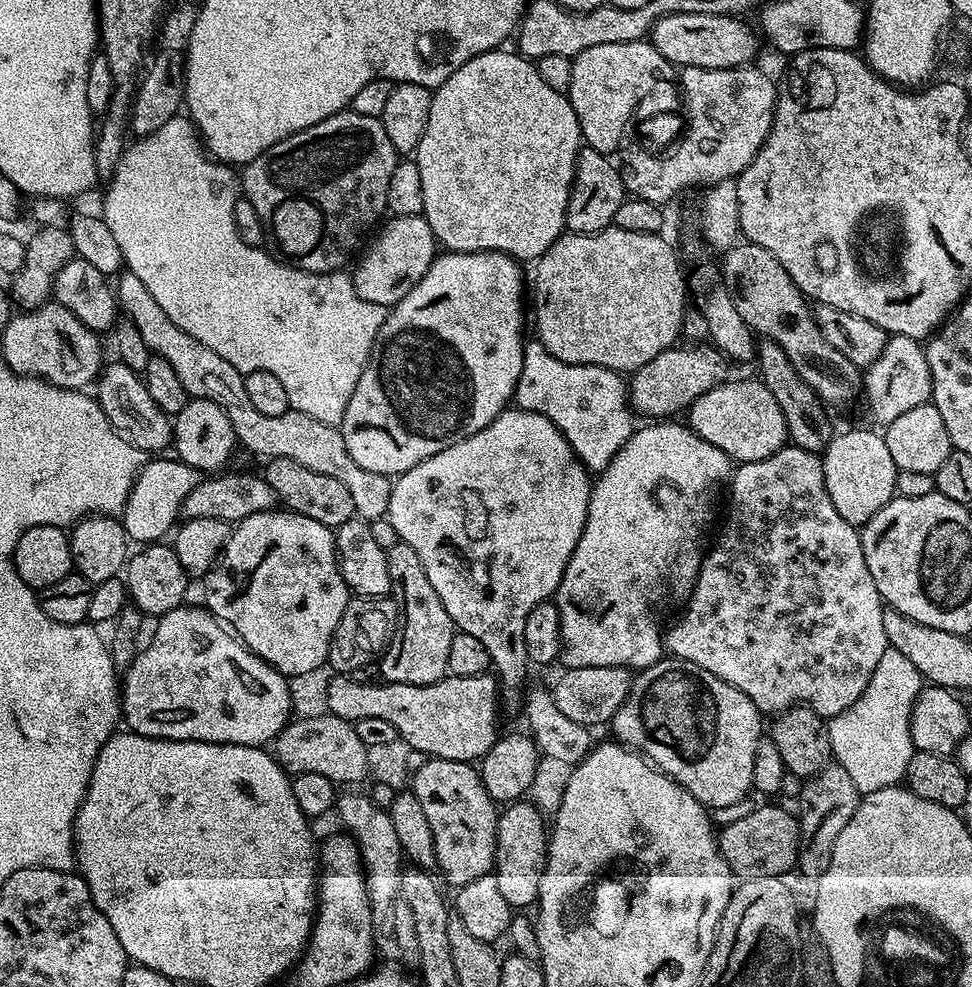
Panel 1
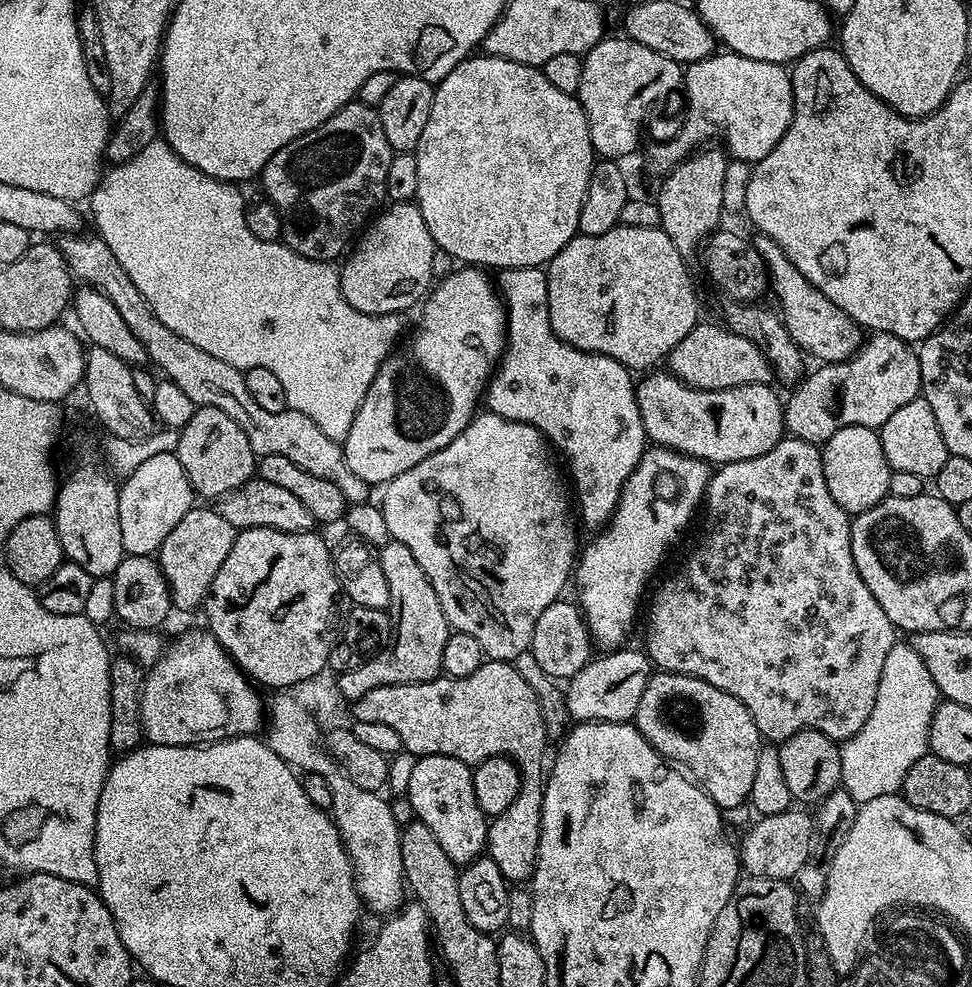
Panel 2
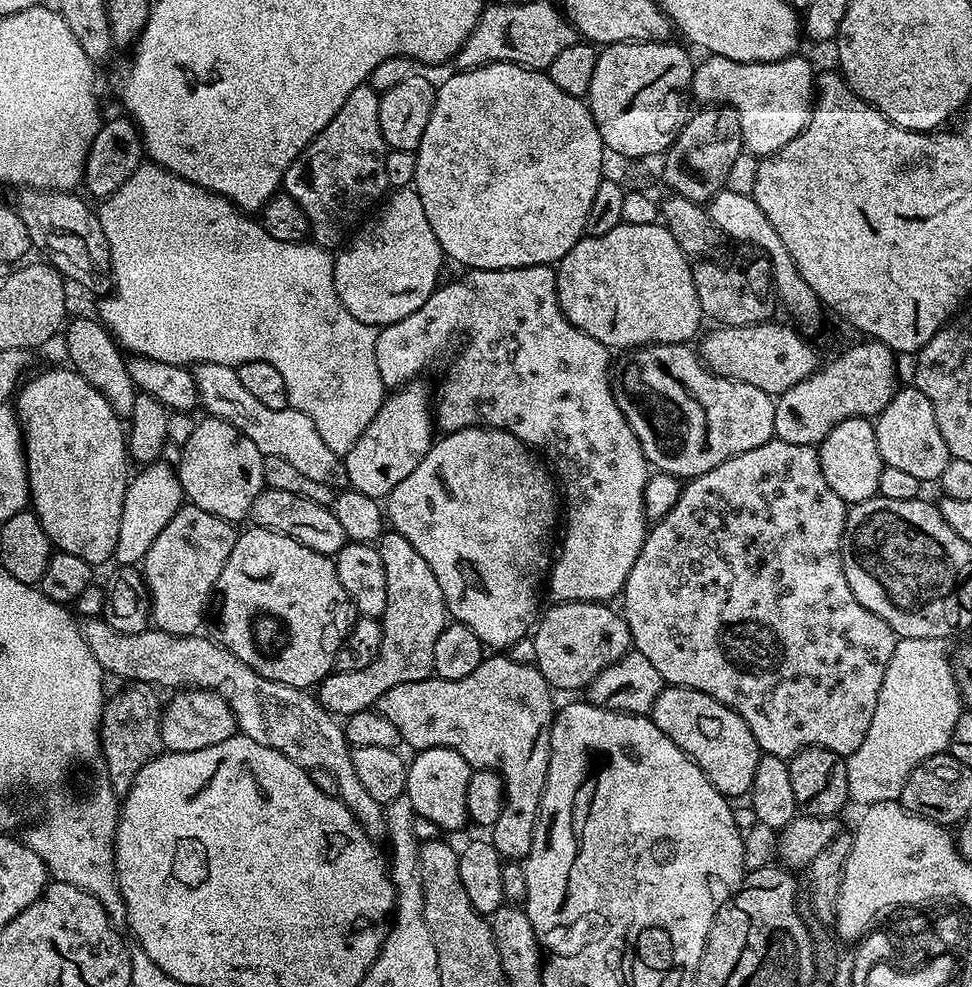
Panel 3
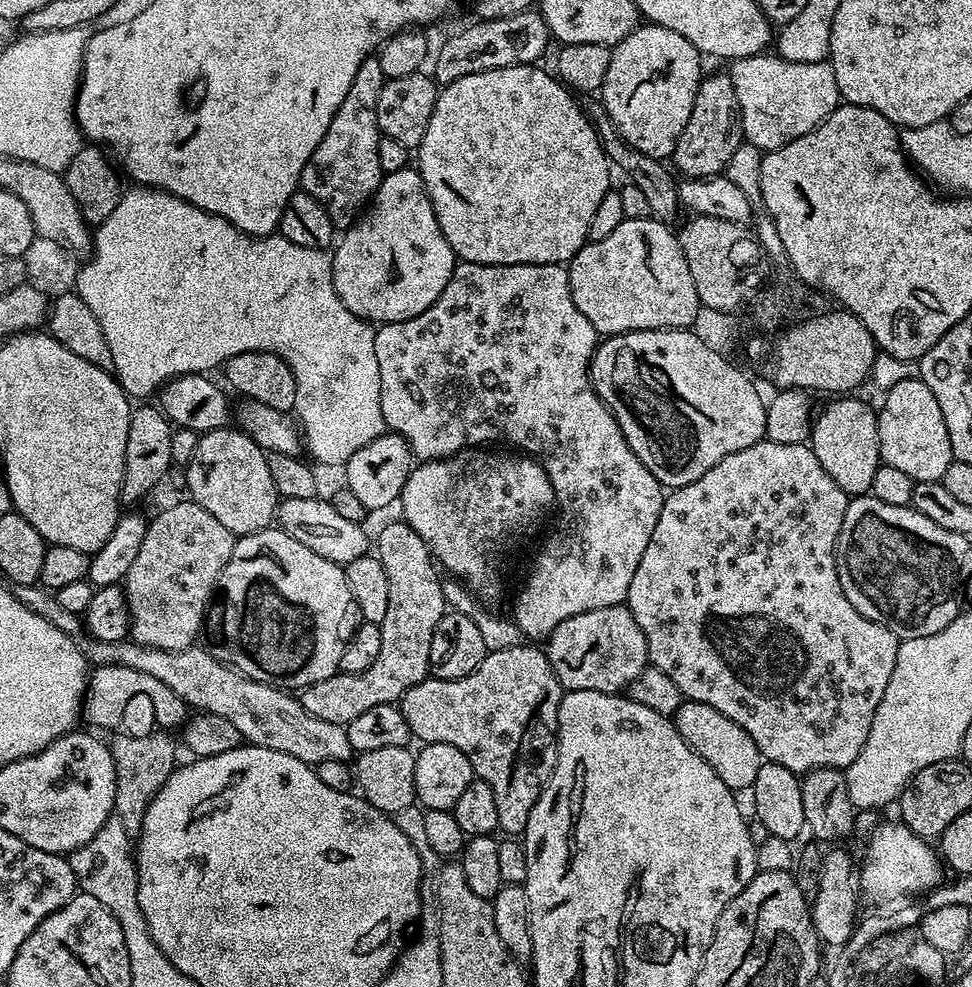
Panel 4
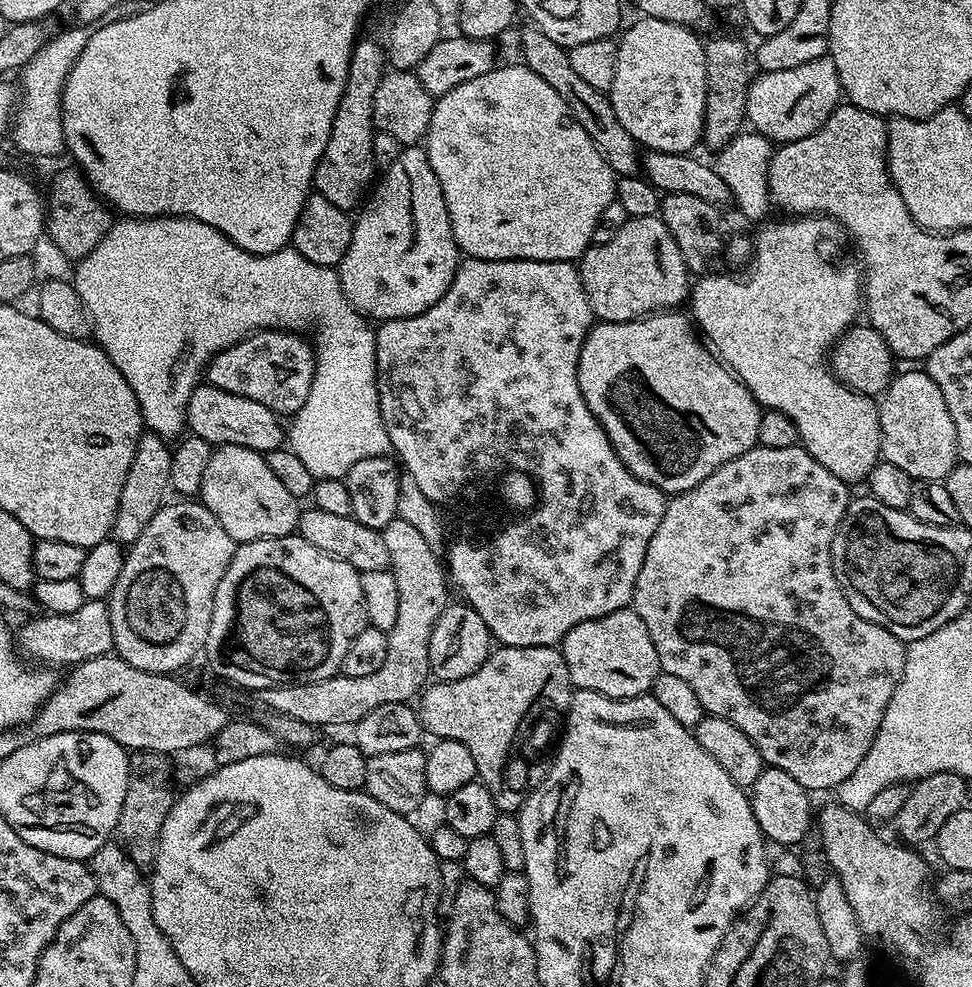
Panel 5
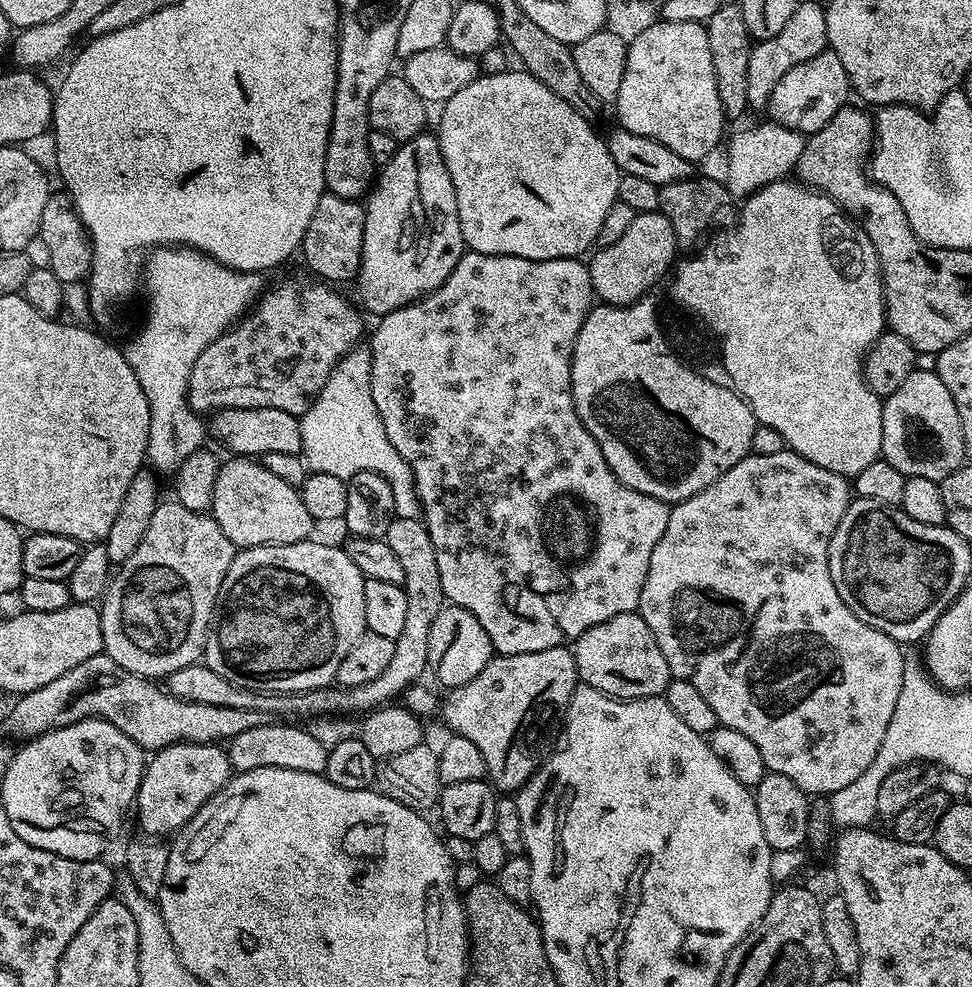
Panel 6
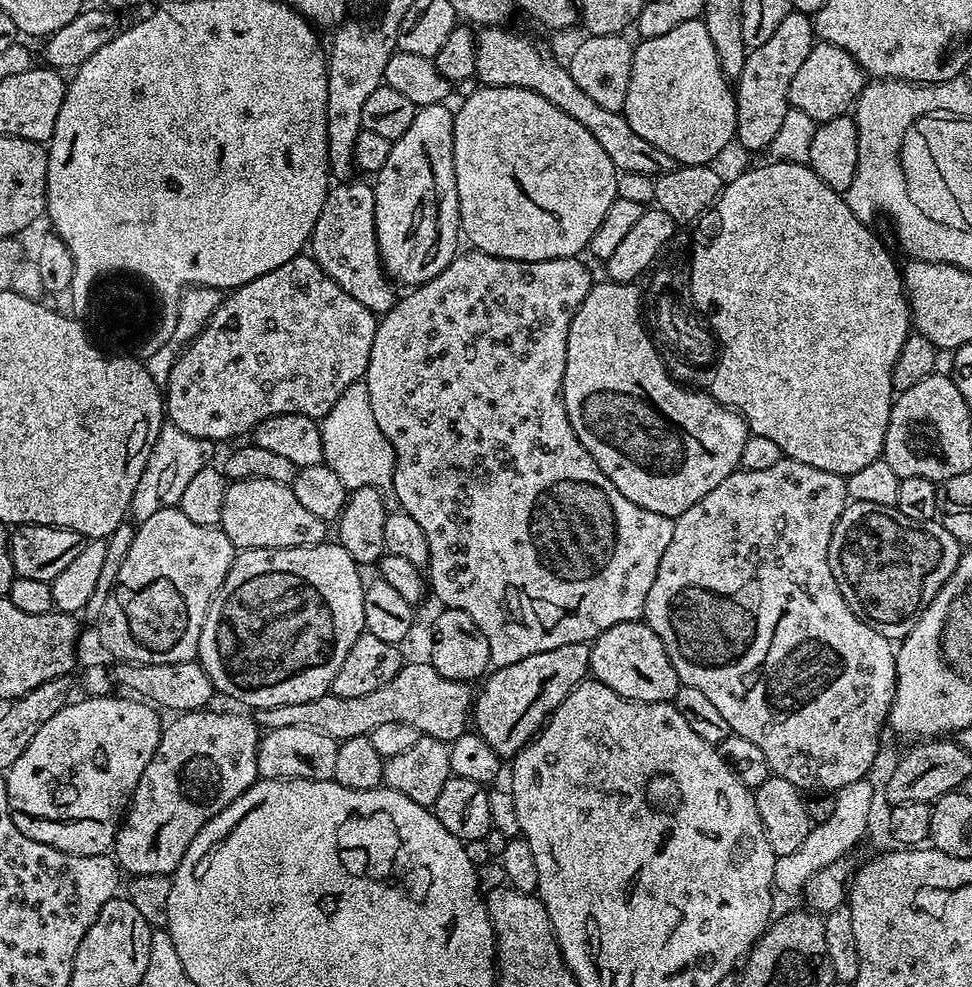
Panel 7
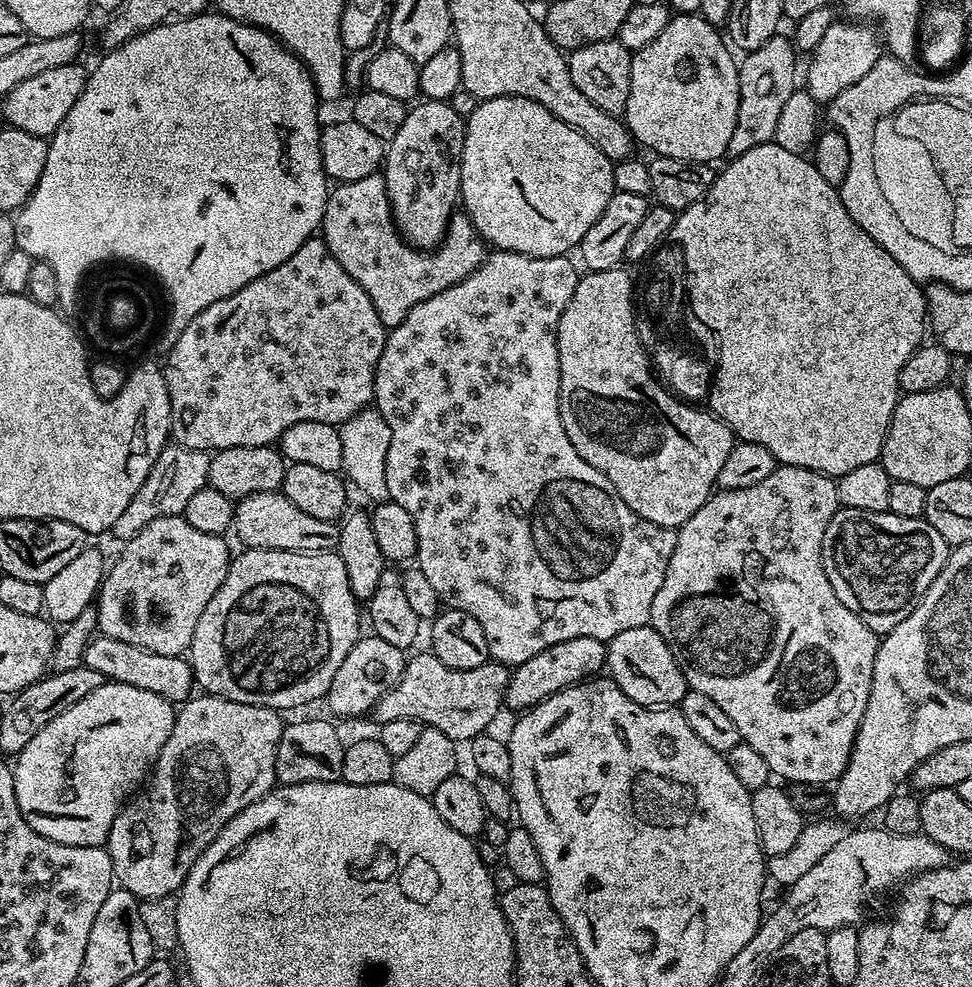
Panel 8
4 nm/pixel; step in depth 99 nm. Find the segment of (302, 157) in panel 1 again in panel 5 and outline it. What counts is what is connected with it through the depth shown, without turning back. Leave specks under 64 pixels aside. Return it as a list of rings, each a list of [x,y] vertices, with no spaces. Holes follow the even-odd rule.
[[[357,39],[352,51],[350,70],[346,74],[346,86],[342,98],[338,102],[330,138],[326,142],[326,150],[318,162],[316,172],[312,175],[314,188],[319,196],[326,198],[329,202],[334,202],[334,206],[338,206],[346,213],[351,213],[361,207],[362,201],[373,183],[374,93],[378,91],[378,82],[382,82],[386,71],[385,45],[381,41],[379,44],[376,40],[364,39]]]

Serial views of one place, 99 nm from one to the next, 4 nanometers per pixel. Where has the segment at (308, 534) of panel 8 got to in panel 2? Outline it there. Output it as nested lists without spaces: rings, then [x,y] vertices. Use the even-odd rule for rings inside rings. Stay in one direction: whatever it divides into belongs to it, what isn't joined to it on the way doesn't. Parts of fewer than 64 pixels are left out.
[[[197,407],[194,418],[179,429],[174,451],[178,462],[182,462],[182,470],[186,470],[186,478],[190,478],[193,493],[205,496],[208,502],[238,490],[258,472],[258,457],[250,446],[250,438],[242,434],[242,426],[234,418],[217,408]]]

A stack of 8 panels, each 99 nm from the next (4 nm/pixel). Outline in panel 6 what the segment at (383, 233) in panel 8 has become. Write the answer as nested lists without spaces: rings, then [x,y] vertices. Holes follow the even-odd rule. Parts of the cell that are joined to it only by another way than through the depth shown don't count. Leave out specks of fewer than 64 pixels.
[[[325,191],[322,198],[318,198],[318,206],[314,210],[314,218],[310,218],[310,226],[306,226],[306,234],[304,235],[304,243],[302,245],[302,257],[308,263],[308,268],[313,277],[319,278],[324,282],[332,282],[328,280],[352,280],[355,281],[360,275],[360,259],[362,258],[362,234],[366,226],[366,214],[364,213],[365,205],[360,200],[347,200],[346,198],[338,198],[334,193]]]

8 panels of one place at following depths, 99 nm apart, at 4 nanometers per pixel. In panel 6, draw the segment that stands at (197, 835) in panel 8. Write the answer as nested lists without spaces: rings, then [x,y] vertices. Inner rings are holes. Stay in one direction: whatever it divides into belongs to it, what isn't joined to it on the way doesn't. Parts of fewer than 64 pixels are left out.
[[[171,744],[160,749],[145,763],[144,776],[136,791],[134,808],[140,811],[140,828],[144,831],[141,833],[152,838],[164,838],[167,832],[179,832],[215,792],[226,787],[233,775],[234,769],[228,760],[228,753],[220,744]]]

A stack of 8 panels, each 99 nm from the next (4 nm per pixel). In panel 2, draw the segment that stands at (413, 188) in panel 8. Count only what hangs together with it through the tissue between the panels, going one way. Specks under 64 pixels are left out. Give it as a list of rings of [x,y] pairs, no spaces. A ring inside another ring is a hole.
[[[412,202],[406,204],[393,203],[388,207],[385,207],[367,225],[366,231],[359,237],[359,240],[361,239],[360,245],[358,245],[358,240],[355,247],[351,249],[351,252],[353,251],[352,257],[350,257],[350,252],[340,268],[342,294],[346,298],[346,302],[350,302],[350,306],[354,306],[354,310],[362,310],[362,314],[381,316],[382,314],[394,314],[395,312],[407,313],[407,308],[414,307],[413,309],[415,309],[427,297],[434,284],[432,267],[436,264],[438,249],[430,230],[426,230],[426,218],[422,218],[419,208]]]

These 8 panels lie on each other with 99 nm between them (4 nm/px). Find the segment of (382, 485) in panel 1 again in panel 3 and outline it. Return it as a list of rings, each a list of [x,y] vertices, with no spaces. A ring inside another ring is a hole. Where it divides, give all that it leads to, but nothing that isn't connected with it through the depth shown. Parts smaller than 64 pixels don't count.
[[[20,188],[17,191],[14,207],[26,222],[28,237],[38,249],[48,251],[50,264],[61,276],[82,282],[87,290],[95,294],[108,294],[113,291],[112,255],[102,230],[99,215],[87,204],[87,199],[79,200],[72,192],[49,192],[39,188]],[[197,364],[194,375],[196,389],[200,395],[199,403],[205,408],[203,411],[207,415],[222,418],[238,430],[242,430],[242,434],[246,434],[246,438],[250,438],[250,442],[258,446],[263,456],[282,458],[290,462],[290,466],[295,466],[302,474],[306,474],[306,478],[322,482],[333,490],[344,490],[349,487],[342,457],[334,450],[330,450],[326,442],[322,442],[322,434],[318,434],[314,422],[310,422],[306,414],[291,406],[282,410],[270,410],[270,406],[262,406],[262,402],[251,396],[243,388],[242,382],[238,382],[236,368],[221,364]]]

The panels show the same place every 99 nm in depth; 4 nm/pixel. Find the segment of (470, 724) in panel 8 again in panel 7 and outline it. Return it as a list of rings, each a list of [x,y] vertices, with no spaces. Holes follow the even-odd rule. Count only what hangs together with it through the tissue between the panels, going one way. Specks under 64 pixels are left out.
[[[431,662],[424,664],[405,663],[386,682],[386,686],[378,686],[371,694],[362,694],[359,698],[338,698],[326,695],[314,698],[310,702],[290,702],[290,706],[270,706],[255,709],[254,719],[257,728],[281,728],[282,726],[302,726],[310,730],[318,730],[337,742],[369,736],[378,726],[385,722],[406,722],[415,726],[421,736],[429,736],[435,740],[451,742],[462,733],[469,731],[470,717],[474,707],[474,692],[465,681],[442,678],[438,670],[434,670]]]

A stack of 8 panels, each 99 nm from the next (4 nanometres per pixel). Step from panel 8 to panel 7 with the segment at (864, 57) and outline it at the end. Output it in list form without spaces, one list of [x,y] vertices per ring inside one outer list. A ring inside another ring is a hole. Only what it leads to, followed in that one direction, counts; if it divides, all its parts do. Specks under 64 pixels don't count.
[[[813,43],[806,62],[798,69],[798,74],[790,82],[788,102],[791,107],[810,114],[817,122],[833,120],[835,116],[845,115],[855,105],[866,83],[866,73],[860,69],[858,62],[846,50],[833,44]]]

